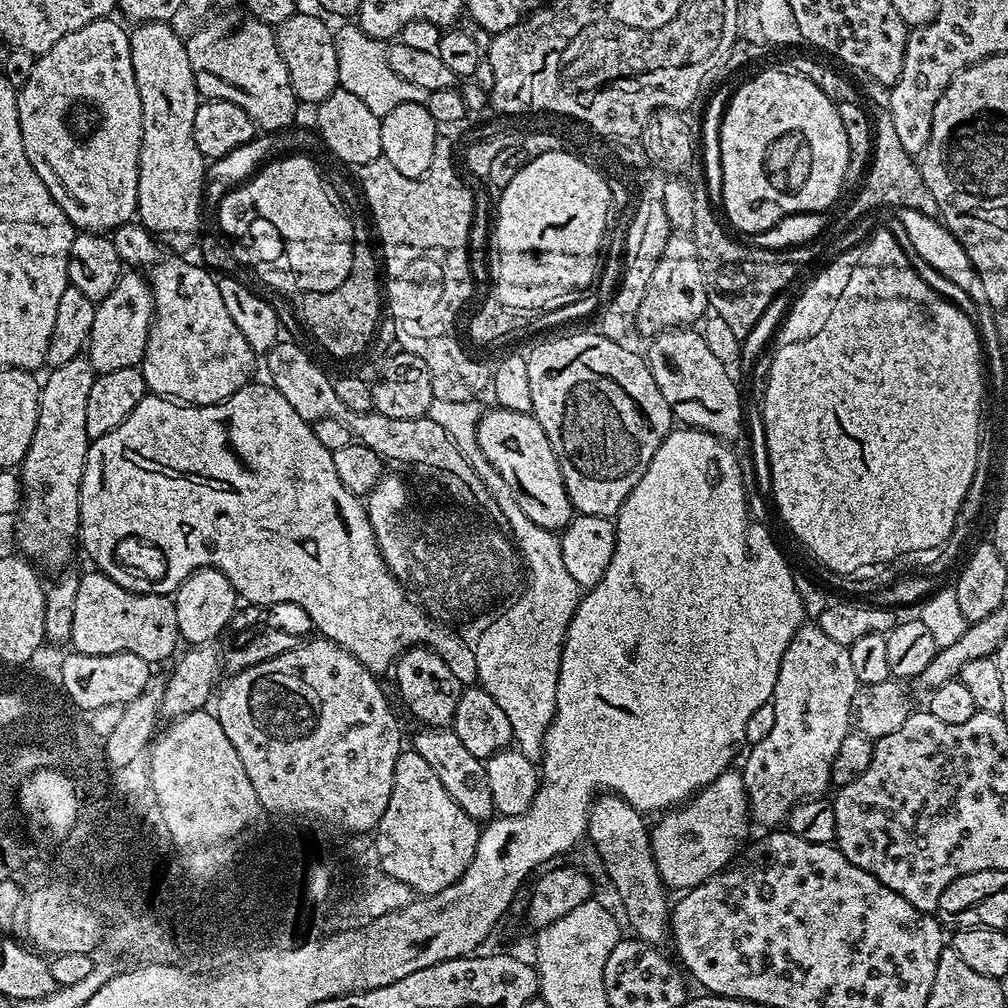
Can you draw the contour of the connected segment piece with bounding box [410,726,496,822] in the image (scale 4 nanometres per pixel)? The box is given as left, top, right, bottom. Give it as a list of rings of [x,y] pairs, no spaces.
[[[427,726],[419,729],[412,736],[411,751],[422,754],[426,762],[430,762],[434,774],[438,774],[438,779],[442,781],[442,786],[446,786],[446,794],[470,814],[470,818],[477,822],[487,822],[493,819],[496,807],[494,798],[490,798],[490,778],[486,778],[486,763],[483,760],[474,758],[466,746],[462,746],[462,741],[458,734],[452,731],[451,727],[430,728]]]

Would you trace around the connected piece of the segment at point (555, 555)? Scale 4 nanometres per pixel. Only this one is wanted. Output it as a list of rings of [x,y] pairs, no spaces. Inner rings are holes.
[[[433,399],[427,416],[446,430],[474,468],[474,473],[482,478],[483,485],[490,490],[490,498],[498,502],[498,510],[502,510],[506,518],[507,531],[526,576],[528,572],[524,593],[497,620],[485,626],[484,633],[474,640],[474,647],[479,687],[487,690],[490,698],[494,698],[494,702],[498,702],[498,707],[506,714],[516,751],[536,762],[544,755],[544,735],[554,718],[564,635],[574,610],[580,605],[582,589],[562,562],[559,535],[551,528],[538,526],[538,522],[532,521],[522,511],[514,494],[510,494],[510,485],[502,479],[498,470],[494,470],[486,454],[482,454],[478,442],[482,408],[478,405],[476,400],[442,402]]]

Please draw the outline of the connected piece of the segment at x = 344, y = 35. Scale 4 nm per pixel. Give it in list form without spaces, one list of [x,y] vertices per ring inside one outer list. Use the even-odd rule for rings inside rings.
[[[352,26],[352,29],[344,28],[338,32],[336,48],[340,87],[350,94],[355,94],[366,105],[366,110],[370,110],[370,114],[385,116],[390,114],[390,110],[394,110],[394,106],[402,106],[406,102],[427,104],[429,92],[422,90],[422,86],[414,86],[414,82],[406,82],[398,78],[398,74],[390,66],[388,44],[385,41],[375,40],[359,26]]]

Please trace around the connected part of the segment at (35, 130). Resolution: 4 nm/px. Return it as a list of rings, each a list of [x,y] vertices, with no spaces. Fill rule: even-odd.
[[[112,18],[95,20],[82,30],[74,30],[74,34],[66,34],[49,52],[36,57],[34,70],[30,70],[30,78],[26,78],[26,86],[19,88],[18,122],[22,126],[22,146],[26,150],[26,158],[30,158],[30,166],[38,170],[38,178],[46,182],[46,190],[62,206],[62,210],[70,218],[70,222],[77,229],[107,233],[119,224],[127,224],[136,216],[136,199],[138,198],[138,162],[140,161],[140,147],[142,146],[142,98],[138,98],[138,82],[134,78],[134,66],[130,58],[129,33],[123,32]]]

